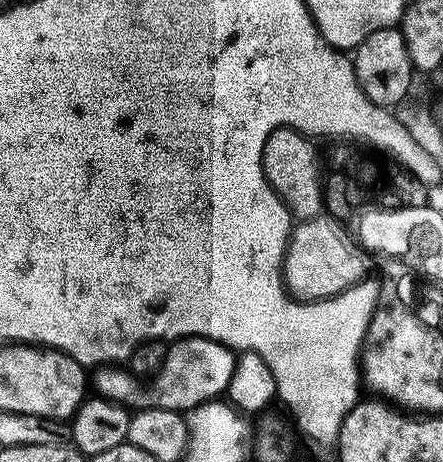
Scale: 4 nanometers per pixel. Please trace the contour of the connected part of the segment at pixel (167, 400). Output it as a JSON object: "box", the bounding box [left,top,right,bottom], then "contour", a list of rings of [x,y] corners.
{"box":[91,335,235,413],"contour":[[[190,335],[170,342],[168,346],[169,351],[156,368],[157,376],[154,377],[150,387],[144,387],[135,376],[128,375],[121,367],[101,365],[96,368],[98,371],[94,375],[92,372],[91,375],[92,386],[93,383],[97,386],[96,394],[100,398],[111,399],[122,405],[134,403],[132,406],[137,409],[162,407],[186,413],[200,403],[216,400],[228,392],[235,355],[225,344],[217,343],[214,339]]]}

